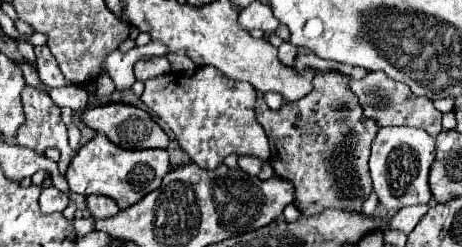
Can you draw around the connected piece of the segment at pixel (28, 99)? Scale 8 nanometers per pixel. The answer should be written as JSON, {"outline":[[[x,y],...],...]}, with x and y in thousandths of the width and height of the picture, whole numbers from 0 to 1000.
{"outline":[[[52,352],[48,417],[56,498],[48,506],[48,522],[39,522],[35,587],[65,595],[82,619],[95,619],[104,599],[123,603],[130,615],[126,680],[139,709],[160,615],[147,583],[143,514],[130,482],[130,433],[117,425],[95,368],[69,352]]]}

